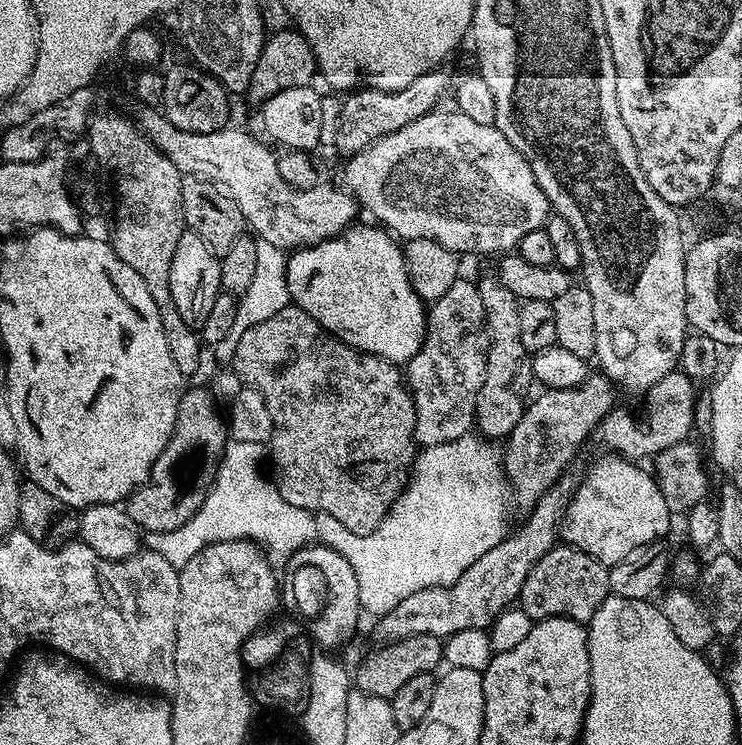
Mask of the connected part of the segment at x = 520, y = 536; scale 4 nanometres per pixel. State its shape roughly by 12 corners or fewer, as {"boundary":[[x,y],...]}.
{"boundary":[[569,489],[452,584],[418,590],[375,621],[377,641],[488,630],[557,547]]}

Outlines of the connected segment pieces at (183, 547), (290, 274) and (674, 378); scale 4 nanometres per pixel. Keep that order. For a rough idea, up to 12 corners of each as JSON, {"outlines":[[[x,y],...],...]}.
{"outlines":[[[232,440],[206,502],[142,544],[182,569],[208,544],[251,538],[279,566],[316,518],[264,473],[265,445]],[[383,227],[288,256],[288,295],[343,344],[407,365],[426,304]],[[666,374],[621,406],[594,436],[609,453],[644,462],[693,435],[697,381]]]}

